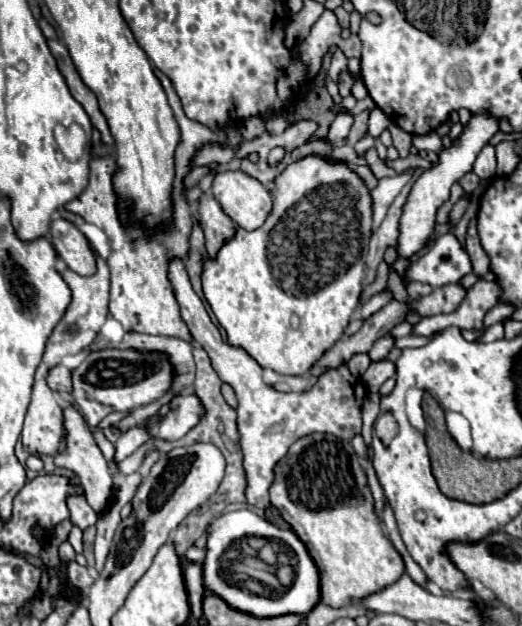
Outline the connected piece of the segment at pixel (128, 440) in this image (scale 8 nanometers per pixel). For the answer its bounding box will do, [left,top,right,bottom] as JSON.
[113,427,149,463]

